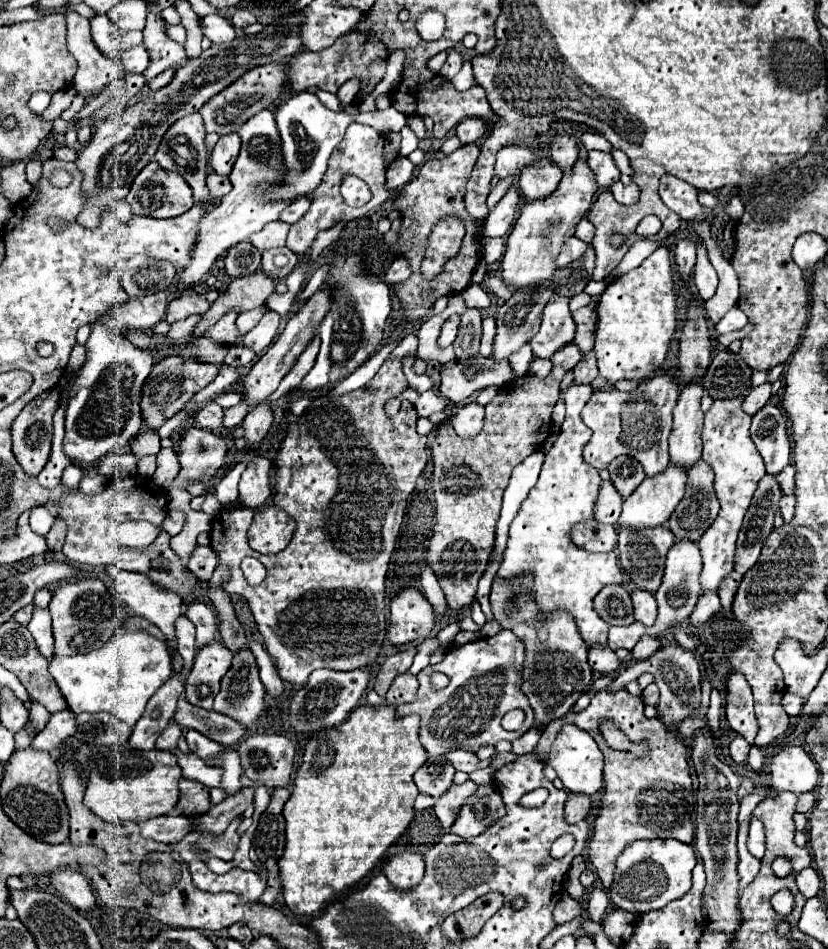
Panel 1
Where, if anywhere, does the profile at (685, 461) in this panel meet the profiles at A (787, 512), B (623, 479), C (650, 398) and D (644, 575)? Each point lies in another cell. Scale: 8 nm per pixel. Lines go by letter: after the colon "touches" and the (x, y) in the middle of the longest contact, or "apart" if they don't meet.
A: apart
B: apart
C: touches (672, 424)
D: apart

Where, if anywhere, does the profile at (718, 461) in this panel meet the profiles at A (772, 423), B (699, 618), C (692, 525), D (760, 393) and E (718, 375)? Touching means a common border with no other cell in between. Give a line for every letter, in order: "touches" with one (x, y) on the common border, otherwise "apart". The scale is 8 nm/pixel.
A: touches (756, 446)
B: touches (709, 590)
C: touches (716, 497)
D: touches (744, 409)
E: touches (728, 397)

